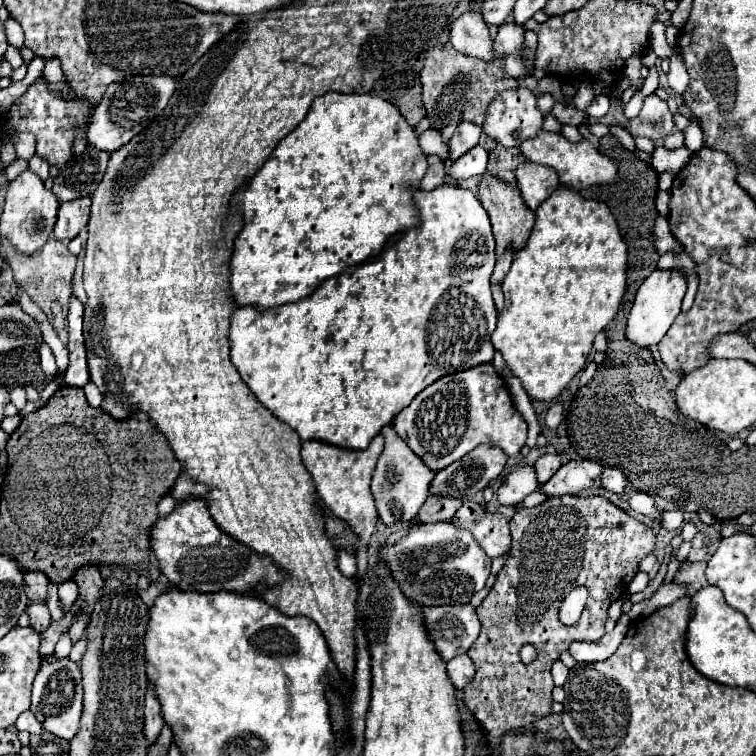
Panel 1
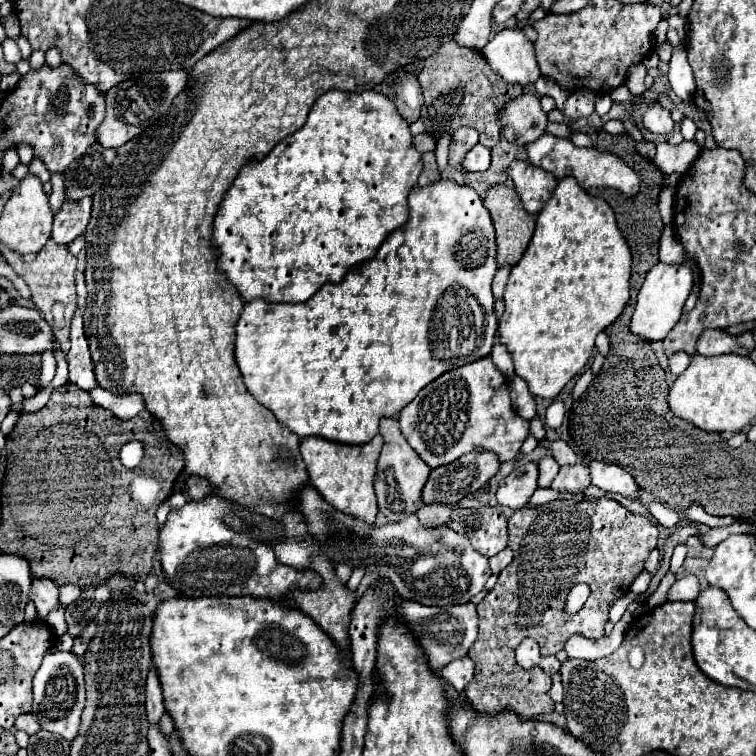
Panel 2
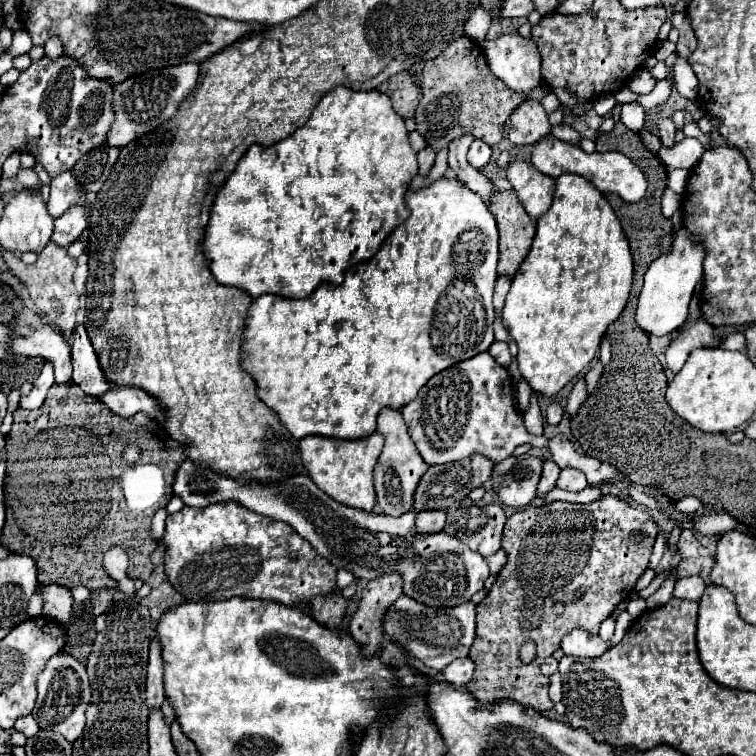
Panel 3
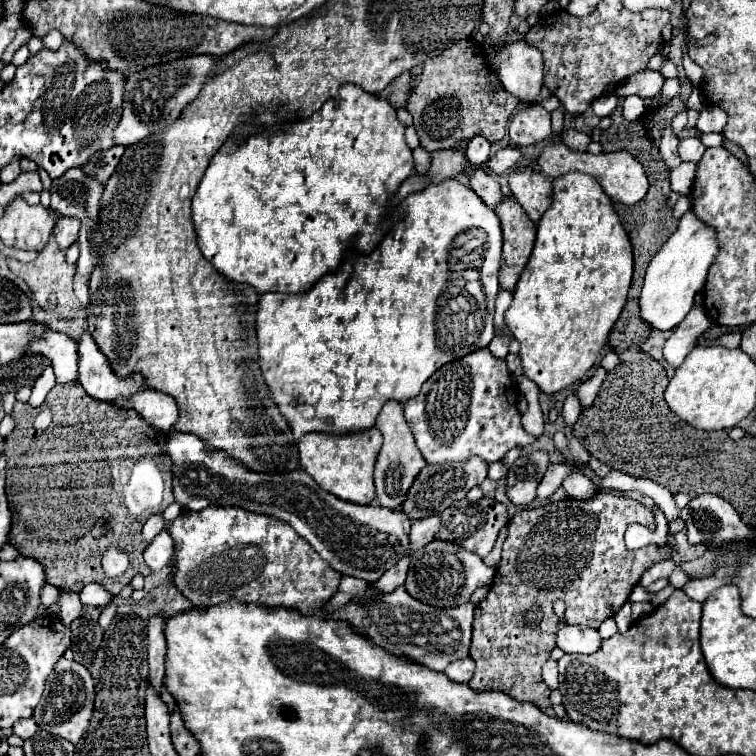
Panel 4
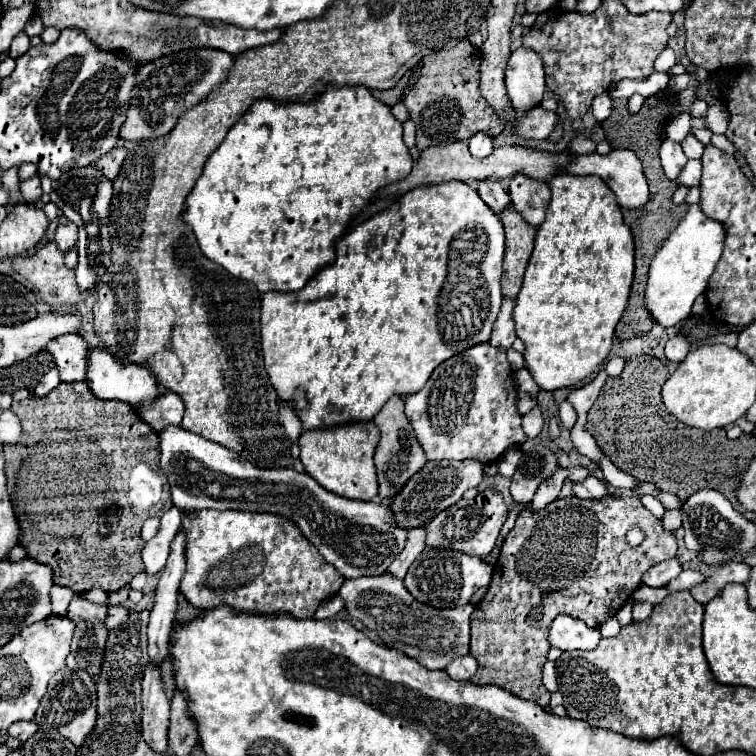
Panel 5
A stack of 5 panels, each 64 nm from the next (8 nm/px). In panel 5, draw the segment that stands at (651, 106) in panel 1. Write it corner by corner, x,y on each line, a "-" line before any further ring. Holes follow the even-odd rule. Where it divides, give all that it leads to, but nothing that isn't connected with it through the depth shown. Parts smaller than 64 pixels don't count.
666,138
662,142
662,146
660,146
660,160
662,160
662,168
664,168
666,176
670,180
676,180
676,176
680,174
680,170
684,168
688,158
684,156
684,152
682,152
678,142
672,142
672,140

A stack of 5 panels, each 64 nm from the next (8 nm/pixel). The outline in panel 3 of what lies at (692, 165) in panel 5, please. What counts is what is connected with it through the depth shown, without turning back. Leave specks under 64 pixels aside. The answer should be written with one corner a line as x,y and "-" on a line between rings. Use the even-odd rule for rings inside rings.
670,170
668,172
668,188
674,190
676,194
682,194
688,182
688,170

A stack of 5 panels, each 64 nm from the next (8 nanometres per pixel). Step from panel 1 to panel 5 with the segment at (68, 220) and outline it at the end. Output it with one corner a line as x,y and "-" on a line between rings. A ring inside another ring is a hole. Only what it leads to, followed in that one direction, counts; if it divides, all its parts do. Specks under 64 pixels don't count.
72,222
68,224
60,224
56,230
56,246
66,252
72,246
76,246
78,242
78,226
72,226

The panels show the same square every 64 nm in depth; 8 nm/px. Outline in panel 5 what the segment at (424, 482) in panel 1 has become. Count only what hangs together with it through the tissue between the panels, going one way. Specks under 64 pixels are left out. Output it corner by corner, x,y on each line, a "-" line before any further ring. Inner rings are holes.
392,396
384,404
384,408
376,414
374,424
380,428
382,436
374,454
378,474
378,496
382,498
382,502
388,504
388,498
392,498
392,494
396,494
396,490
400,490
400,486
404,486
404,482
408,482
408,478
412,478
412,474
416,474
416,470
426,464
426,458
408,418
404,416
404,400
400,396

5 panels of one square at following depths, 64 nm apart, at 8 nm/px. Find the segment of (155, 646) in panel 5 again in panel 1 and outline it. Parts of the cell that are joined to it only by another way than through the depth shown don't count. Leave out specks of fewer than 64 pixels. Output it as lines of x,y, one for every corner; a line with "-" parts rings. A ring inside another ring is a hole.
148,686
146,704
144,704
144,738
146,738
148,746
152,746
158,740
162,726
164,726
164,720
160,714
160,702
154,694
154,688

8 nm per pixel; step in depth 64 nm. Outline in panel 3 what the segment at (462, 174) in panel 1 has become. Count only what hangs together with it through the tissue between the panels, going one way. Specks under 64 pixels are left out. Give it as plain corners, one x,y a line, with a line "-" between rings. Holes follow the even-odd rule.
474,140
470,150
468,150
468,162
480,170
490,162
490,154
492,154
492,150
490,150
488,144
484,144
480,140

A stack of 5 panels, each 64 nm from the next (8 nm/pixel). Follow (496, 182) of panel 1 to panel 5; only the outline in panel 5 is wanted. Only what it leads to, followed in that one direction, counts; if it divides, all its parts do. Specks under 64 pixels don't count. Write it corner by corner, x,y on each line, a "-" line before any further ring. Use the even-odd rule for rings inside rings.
512,204
500,216
506,230
506,254
504,254
504,272
502,272
502,294
506,298
516,298
522,286
522,276
530,254
534,250
536,228
528,224

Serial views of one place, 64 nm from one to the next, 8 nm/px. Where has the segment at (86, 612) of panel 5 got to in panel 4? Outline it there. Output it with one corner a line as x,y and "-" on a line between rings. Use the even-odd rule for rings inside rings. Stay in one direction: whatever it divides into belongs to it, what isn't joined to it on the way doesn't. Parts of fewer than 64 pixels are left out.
60,590
58,604
56,604
56,606
50,606
48,612
54,614
56,618
60,618
60,620
68,626
74,618
78,618
78,616
84,612
84,604
80,602
80,598
78,598
76,592

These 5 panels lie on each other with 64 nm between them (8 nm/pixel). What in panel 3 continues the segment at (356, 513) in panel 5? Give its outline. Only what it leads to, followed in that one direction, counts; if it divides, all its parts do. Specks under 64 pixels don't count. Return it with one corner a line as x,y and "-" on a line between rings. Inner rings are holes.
190,460
182,462
174,482
174,494
184,500
186,506
204,508
214,502
234,500
248,510
282,520
290,524
304,540
308,540
316,552
336,568
350,570
356,578
374,580
384,574
388,566
402,576
404,594
426,606
458,606
468,602
478,590
484,588
490,568
486,560
468,550
456,536
444,530
434,534
420,534
416,528
416,512
410,510
400,518
386,514
366,514
338,504
326,496
306,474
286,478
282,482
240,486
236,480
214,474
208,468
196,466

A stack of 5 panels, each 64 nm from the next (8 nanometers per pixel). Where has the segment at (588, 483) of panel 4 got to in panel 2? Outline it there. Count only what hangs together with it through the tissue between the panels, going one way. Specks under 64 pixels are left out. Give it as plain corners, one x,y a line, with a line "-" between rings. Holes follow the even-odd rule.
574,464
574,466
560,466
560,472
552,480
552,490
556,492
570,492
578,494
586,490
586,466

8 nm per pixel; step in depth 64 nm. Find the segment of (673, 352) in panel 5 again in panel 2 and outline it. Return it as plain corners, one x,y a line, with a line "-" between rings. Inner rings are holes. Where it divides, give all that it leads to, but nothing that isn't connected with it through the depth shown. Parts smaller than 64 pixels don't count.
706,330
698,340
698,352
702,356
720,356
720,354
738,354
738,356
750,356
752,350
746,350
736,336
724,332
724,330
-
678,352
670,358
670,372
678,376
680,372
684,372
688,368
688,364
690,364
690,356
684,352

